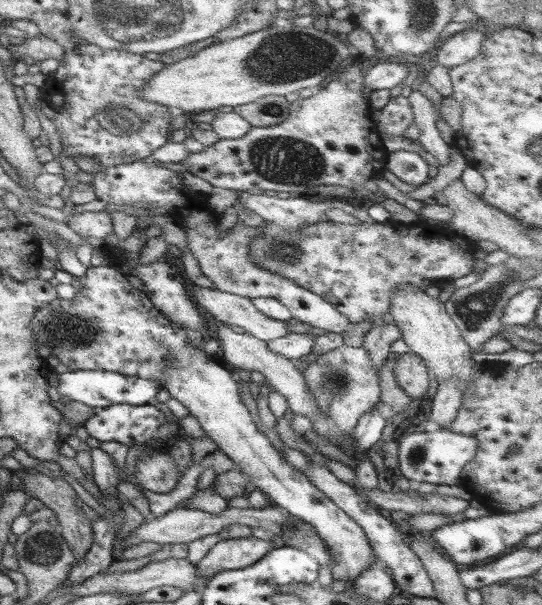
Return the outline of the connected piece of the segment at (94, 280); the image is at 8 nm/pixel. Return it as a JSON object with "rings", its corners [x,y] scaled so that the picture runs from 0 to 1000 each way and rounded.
{"rings":[[[164,440],[159,443],[159,450],[155,451],[155,458],[151,461],[151,474],[148,474],[138,484],[137,489],[127,496],[116,496],[113,493],[96,494],[89,502],[81,506],[70,507],[57,522],[57,537],[54,537],[54,544],[57,544],[57,555],[65,559],[65,572],[70,574],[94,574],[92,595],[107,610],[116,612],[185,612],[197,615],[210,615],[212,618],[221,618],[223,621],[231,620],[234,623],[253,623],[256,626],[275,628],[282,631],[290,631],[290,635],[297,636],[297,641],[304,643],[312,651],[312,658],[327,661],[347,681],[349,688],[356,688],[367,699],[371,709],[376,712],[378,719],[391,726],[402,742],[411,747],[432,767],[432,775],[443,783],[452,785],[458,792],[470,802],[472,807],[478,807],[498,826],[500,833],[518,843],[524,843],[531,851],[539,851],[539,855],[546,855],[563,864],[568,864],[577,878],[585,883],[585,888],[590,888],[590,893],[598,898],[601,904],[601,912],[609,917],[613,927],[616,927],[609,934],[609,955],[611,959],[637,959],[637,957],[655,957],[668,944],[672,944],[672,937],[679,937],[683,931],[690,931],[694,927],[692,916],[688,914],[686,904],[681,901],[677,886],[672,883],[672,878],[659,868],[646,855],[640,855],[629,841],[625,841],[609,825],[603,825],[592,815],[581,802],[570,798],[566,790],[559,787],[559,782],[541,775],[537,769],[526,765],[522,757],[518,757],[518,750],[504,740],[504,737],[496,732],[496,727],[489,721],[485,721],[483,712],[472,706],[470,698],[463,693],[456,676],[448,669],[445,660],[441,658],[439,638],[434,630],[426,626],[426,612],[421,607],[415,607],[402,592],[386,592],[375,579],[367,575],[356,574],[352,570],[352,564],[349,557],[345,557],[338,542],[332,542],[323,534],[312,534],[312,529],[290,514],[280,501],[271,494],[271,489],[260,481],[253,479],[253,476],[245,476],[238,466],[231,461],[231,456],[218,448],[212,448],[207,441],[196,440]]]}

